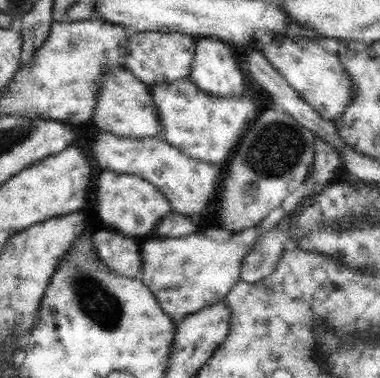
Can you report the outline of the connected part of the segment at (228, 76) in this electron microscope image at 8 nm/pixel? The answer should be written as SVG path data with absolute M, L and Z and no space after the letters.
M198 37L192 70L187 79L214 98L239 97L246 88L245 71L228 44Z

